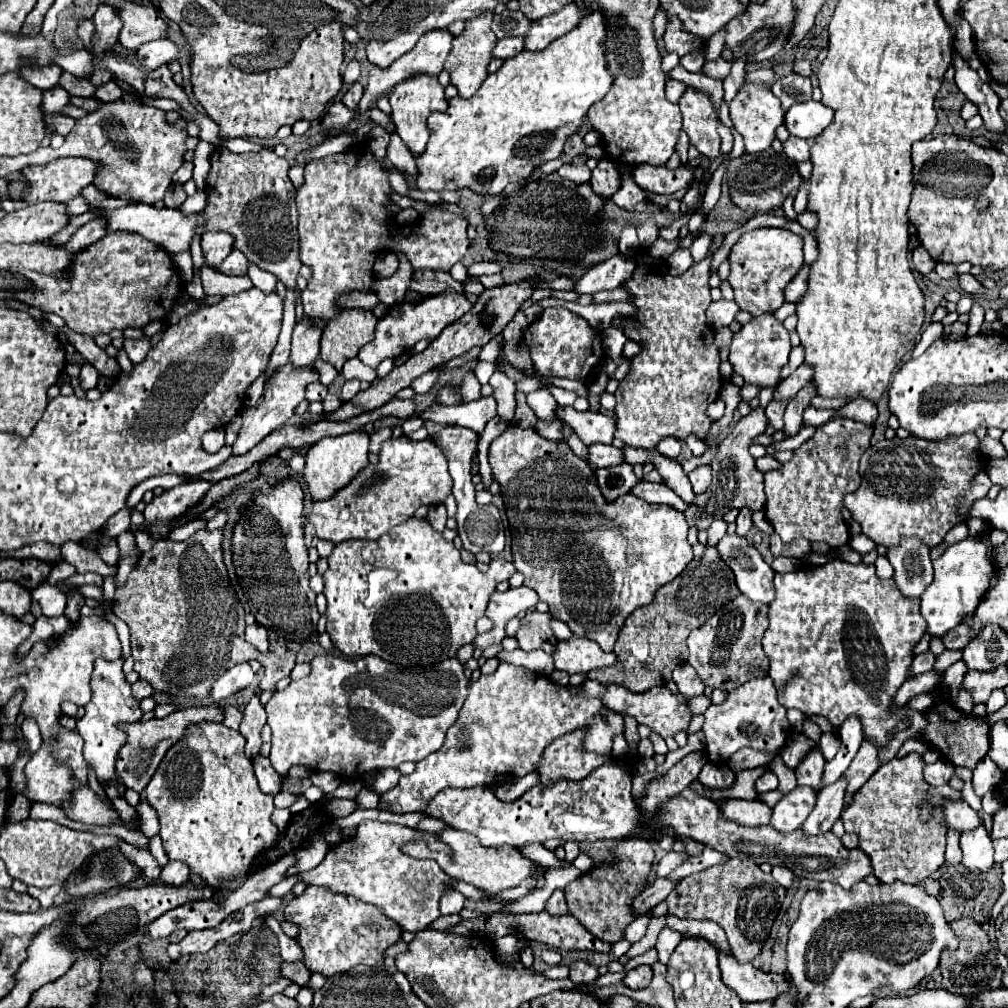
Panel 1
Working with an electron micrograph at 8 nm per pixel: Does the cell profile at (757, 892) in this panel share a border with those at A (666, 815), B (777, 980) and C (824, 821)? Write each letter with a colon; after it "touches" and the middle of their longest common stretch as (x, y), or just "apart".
A: touches (747, 858)
B: touches (737, 960)
C: apart

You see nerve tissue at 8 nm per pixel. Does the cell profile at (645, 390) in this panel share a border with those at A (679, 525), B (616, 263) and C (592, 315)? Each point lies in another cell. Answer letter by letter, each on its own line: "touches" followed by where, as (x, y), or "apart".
A: apart
B: touches (633, 271)
C: touches (637, 308)

